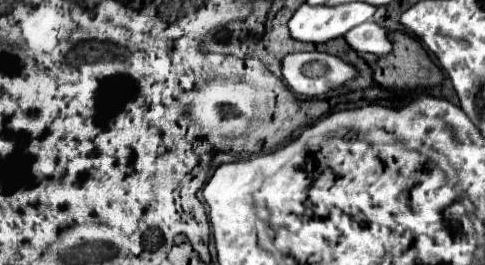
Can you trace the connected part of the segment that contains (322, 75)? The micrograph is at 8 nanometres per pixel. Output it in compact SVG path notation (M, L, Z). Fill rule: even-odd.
M295 52L295 54L287 54L283 58L283 78L287 82L287 86L295 92L295 94L303 94L307 98L321 98L325 96L331 88L339 88L351 80L355 80L359 76L357 68L349 62L345 62L339 56L327 54L327 52Z

